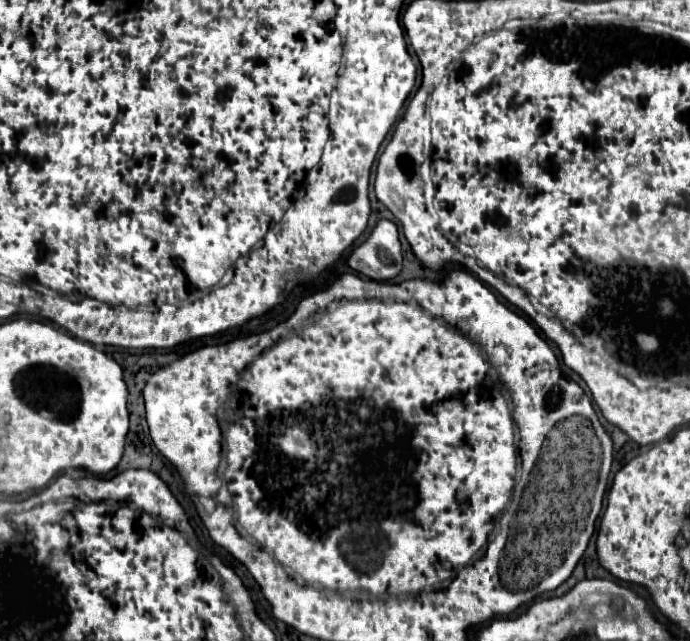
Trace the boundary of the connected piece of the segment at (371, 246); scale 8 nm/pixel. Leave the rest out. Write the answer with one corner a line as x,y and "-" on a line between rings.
378,221
364,245
348,257
348,265
374,281
390,281
402,271
402,245
392,221

